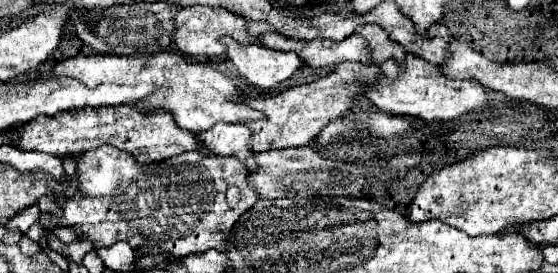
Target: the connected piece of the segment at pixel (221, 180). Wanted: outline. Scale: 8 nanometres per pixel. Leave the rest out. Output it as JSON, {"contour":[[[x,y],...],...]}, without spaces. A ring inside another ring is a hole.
{"contour":[[[102,145],[98,149],[90,149],[84,153],[74,155],[58,155],[58,159],[72,159],[76,163],[76,177],[78,177],[78,191],[76,195],[66,195],[62,209],[62,217],[52,215],[52,227],[74,227],[78,239],[92,241],[94,249],[110,247],[118,239],[126,241],[132,249],[146,247],[166,251],[172,257],[186,257],[192,253],[204,253],[208,249],[218,249],[226,253],[228,235],[232,231],[232,223],[238,217],[254,207],[258,201],[256,191],[248,183],[248,171],[244,163],[236,157],[222,157],[222,155],[208,155],[202,151],[188,151],[176,157],[170,157],[160,163],[140,165],[132,161],[130,153],[124,153],[112,145]],[[228,185],[236,185],[242,191],[242,199],[236,209],[228,209],[226,205],[226,189]]]}

